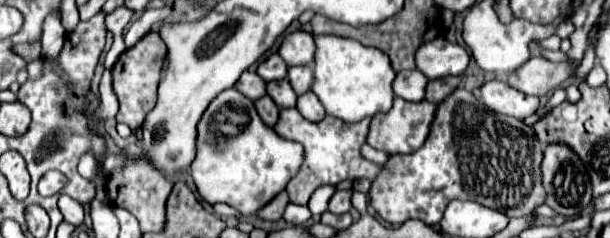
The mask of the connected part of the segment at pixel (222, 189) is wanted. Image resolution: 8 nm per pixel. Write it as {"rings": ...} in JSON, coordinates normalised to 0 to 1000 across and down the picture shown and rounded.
{"rings":[[[384,366],[362,387],[344,441],[362,450],[362,433],[389,433],[389,450],[415,475],[411,508],[389,576],[369,592],[366,609],[356,609],[339,592],[339,534],[330,525],[328,500],[323,529],[320,676],[310,710],[326,819],[339,853],[372,853],[389,878],[392,903],[402,920],[415,912],[428,870],[434,870],[454,811],[467,794],[474,752],[487,735],[497,685],[497,618],[484,592],[457,576],[444,534],[438,534],[421,483],[415,424],[398,408]]]}

